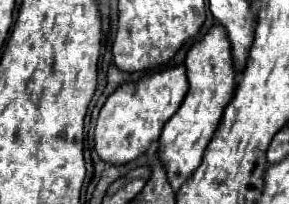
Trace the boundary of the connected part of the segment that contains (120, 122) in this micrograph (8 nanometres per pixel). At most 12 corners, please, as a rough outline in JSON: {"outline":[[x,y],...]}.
{"outline":[[185,67],[125,83],[101,107],[95,151],[109,165],[159,139],[187,93]]}

